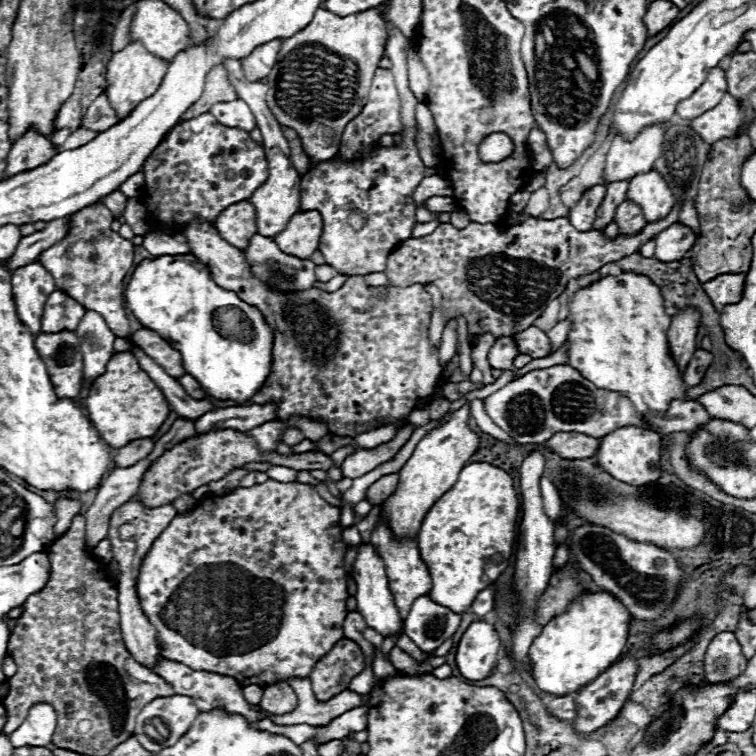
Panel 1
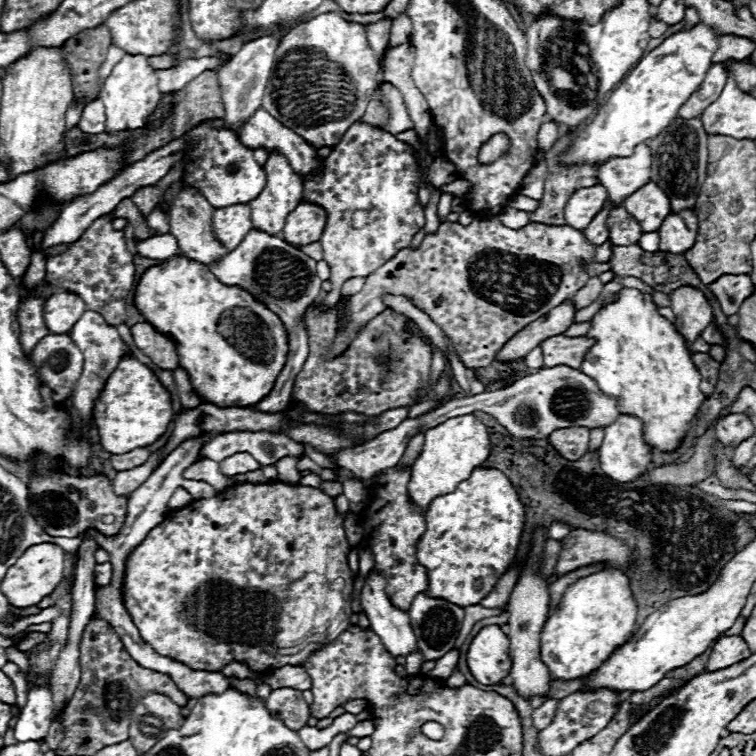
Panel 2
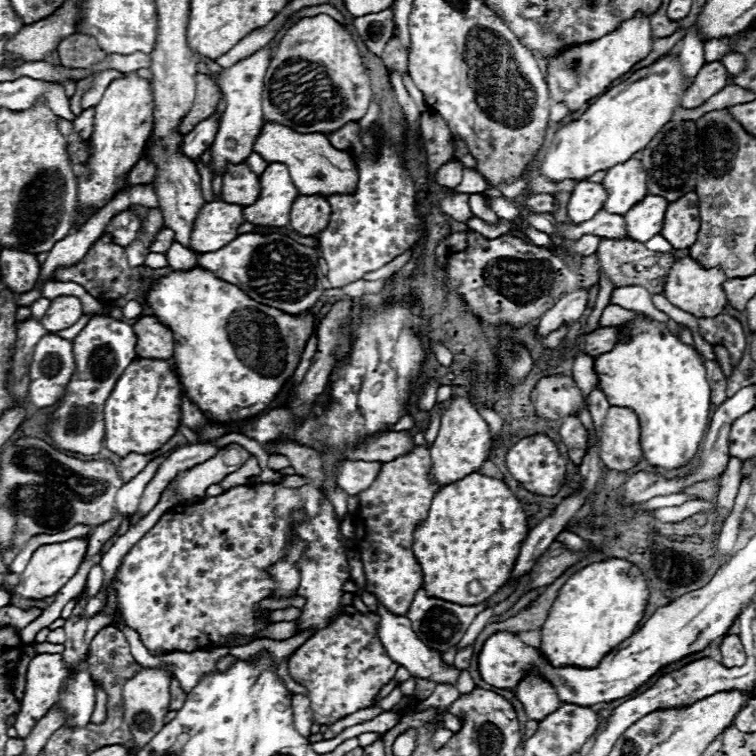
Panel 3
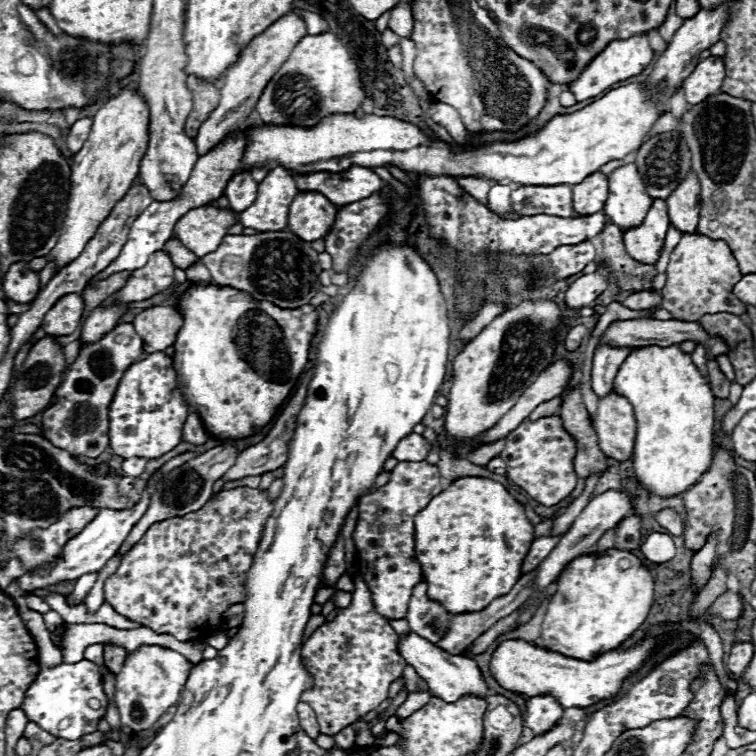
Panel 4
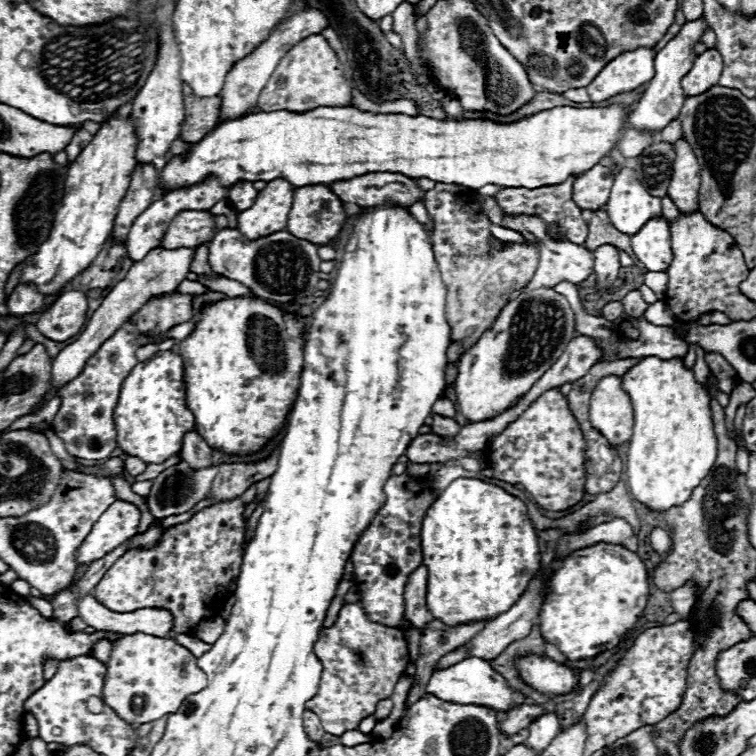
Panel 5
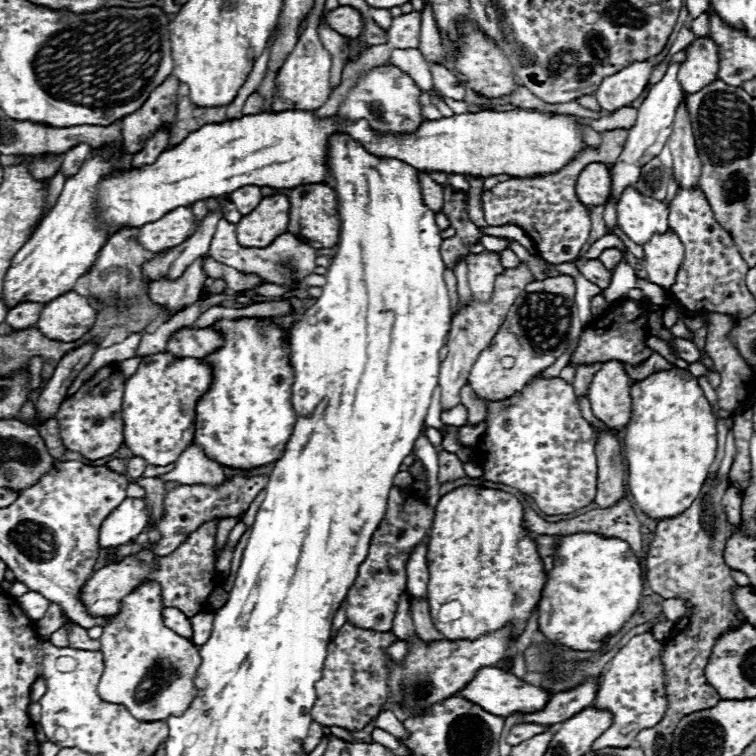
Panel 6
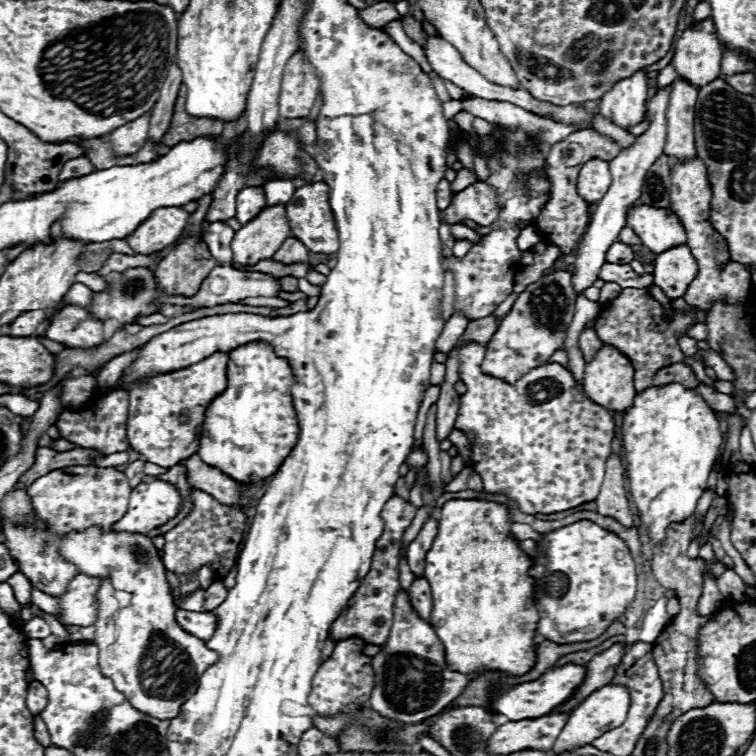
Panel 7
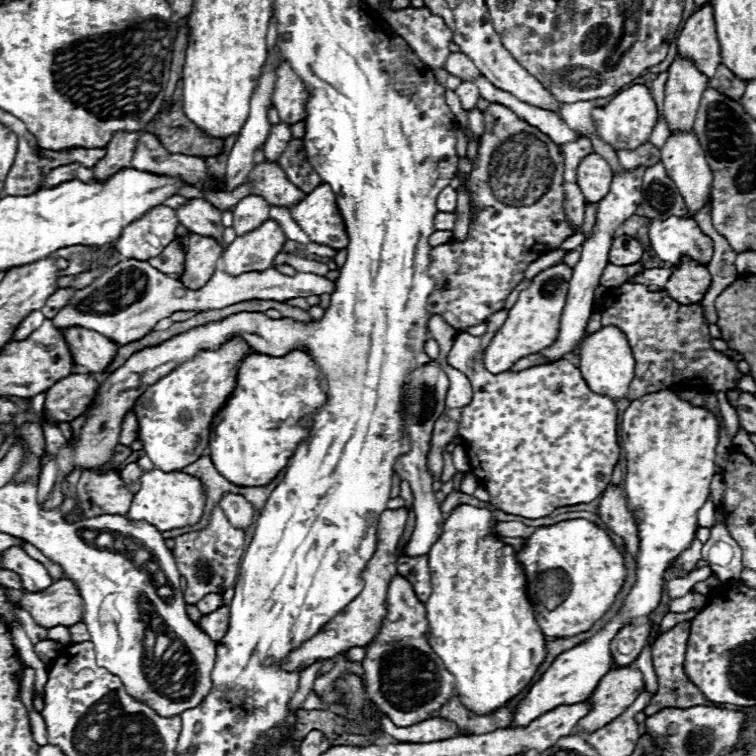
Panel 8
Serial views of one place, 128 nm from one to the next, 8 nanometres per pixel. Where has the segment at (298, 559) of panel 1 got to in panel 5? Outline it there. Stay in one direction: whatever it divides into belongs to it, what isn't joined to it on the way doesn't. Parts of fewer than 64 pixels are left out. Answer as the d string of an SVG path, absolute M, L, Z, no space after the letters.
M240 497L222 502L210 508L196 512L188 522L168 528L162 536L162 542L152 550L130 550L112 568L102 576L102 580L92 590L92 596L112 612L134 612L140 608L166 608L174 616L174 632L192 634L192 628L206 620L214 618L216 606L230 594L232 578L238 578L240 564L244 556L244 536L248 520L244 520L247 505Z

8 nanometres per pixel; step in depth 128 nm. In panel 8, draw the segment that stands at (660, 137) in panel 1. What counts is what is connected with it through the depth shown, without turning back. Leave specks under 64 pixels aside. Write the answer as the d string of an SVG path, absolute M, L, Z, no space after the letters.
M670 216L662 222L650 222L650 242L660 260L680 266L682 256L708 264L714 254L714 242L692 218Z

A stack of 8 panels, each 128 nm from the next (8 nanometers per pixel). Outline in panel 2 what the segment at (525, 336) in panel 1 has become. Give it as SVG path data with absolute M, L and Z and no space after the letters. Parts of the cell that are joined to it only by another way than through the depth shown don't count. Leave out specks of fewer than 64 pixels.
M564 334L546 338L540 344L544 352L544 366L554 368L556 364L568 364L570 368L580 368L592 344L596 344L596 338L586 338L586 336L570 338Z

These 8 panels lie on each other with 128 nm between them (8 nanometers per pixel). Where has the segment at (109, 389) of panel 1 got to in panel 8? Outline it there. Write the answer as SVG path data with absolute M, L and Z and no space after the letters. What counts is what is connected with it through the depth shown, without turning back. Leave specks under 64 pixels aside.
M232 338L216 350L200 350L192 360L174 368L136 400L138 440L156 468L164 472L182 470L206 454L214 414L218 414L236 388L238 368L248 354L250 346L242 338Z

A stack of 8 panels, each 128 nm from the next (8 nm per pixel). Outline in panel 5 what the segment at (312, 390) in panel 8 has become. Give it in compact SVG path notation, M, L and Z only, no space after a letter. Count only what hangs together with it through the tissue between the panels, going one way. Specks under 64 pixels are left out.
M234 298L234 300L220 300L214 304L206 304L202 308L200 314L194 316L196 320L196 328L194 332L180 342L178 346L178 354L184 360L184 372L186 372L186 404L192 410L192 414L196 416L196 432L206 440L206 444L210 448L218 448L220 452L224 452L226 456L250 456L256 454L260 448L264 448L270 440L274 440L286 422L288 412L292 410L292 404L296 400L296 392L298 392L298 384L300 384L300 372L302 372L302 346L304 346L304 318L298 318L296 314L286 314L280 308L266 304L258 298Z

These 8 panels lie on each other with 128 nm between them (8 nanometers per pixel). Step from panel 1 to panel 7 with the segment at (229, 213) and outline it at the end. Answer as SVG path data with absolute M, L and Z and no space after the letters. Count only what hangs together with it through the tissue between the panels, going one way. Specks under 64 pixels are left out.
M158 208L126 238L130 248L138 254L152 254L170 246L184 230L188 212L182 208Z

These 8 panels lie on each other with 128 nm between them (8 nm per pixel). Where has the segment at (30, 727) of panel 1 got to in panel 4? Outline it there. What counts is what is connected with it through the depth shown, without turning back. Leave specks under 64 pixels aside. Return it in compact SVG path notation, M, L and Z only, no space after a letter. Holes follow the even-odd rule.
M80 660L76 664L62 662L60 666L52 670L40 666L38 678L28 688L20 708L24 710L28 720L36 722L42 730L50 732L52 736L66 738L66 740L78 740L84 734L92 734L98 730L98 720L106 716L106 706L108 706L108 698L104 694L104 680L100 676L100 668L94 662ZM92 698L102 702L100 710L90 708L88 702Z

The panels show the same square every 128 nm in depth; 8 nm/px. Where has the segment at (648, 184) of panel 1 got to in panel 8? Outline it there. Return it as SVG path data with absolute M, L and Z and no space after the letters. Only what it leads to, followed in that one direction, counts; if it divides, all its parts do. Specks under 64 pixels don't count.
M684 258L680 268L674 268L672 278L664 286L668 296L678 304L700 304L706 290L712 284L712 276L704 266Z

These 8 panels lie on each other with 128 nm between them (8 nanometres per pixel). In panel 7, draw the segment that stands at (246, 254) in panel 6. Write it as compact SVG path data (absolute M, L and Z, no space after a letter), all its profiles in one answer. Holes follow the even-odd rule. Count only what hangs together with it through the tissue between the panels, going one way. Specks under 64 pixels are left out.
M202 222L204 242L208 244L208 250L220 264L228 264L232 260L230 242L234 238L234 230L226 226L224 222ZM288 238L284 240L284 244L278 248L276 256L272 256L274 260L280 260L284 264L296 264L296 262L306 262L310 256L310 250L296 238Z

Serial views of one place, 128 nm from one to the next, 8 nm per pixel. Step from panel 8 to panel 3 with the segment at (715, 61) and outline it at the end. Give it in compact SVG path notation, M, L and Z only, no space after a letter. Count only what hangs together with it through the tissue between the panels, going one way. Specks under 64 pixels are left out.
M706 62L696 74L692 86L682 94L680 106L696 108L728 84L728 70L720 62Z

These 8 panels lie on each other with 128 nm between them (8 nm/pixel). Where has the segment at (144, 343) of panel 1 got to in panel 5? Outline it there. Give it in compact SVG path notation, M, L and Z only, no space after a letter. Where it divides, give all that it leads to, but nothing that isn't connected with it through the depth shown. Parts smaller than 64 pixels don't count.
M162 294L148 300L138 310L136 328L142 334L160 334L180 322L188 322L194 316L192 294Z

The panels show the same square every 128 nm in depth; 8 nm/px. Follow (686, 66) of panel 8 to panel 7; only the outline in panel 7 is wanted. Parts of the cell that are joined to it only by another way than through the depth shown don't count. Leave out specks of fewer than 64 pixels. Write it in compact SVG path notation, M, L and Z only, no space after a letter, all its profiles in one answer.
M676 78L670 92L666 112L666 148L664 154L676 158L690 158L696 154L694 144L694 106L698 88L684 78Z

